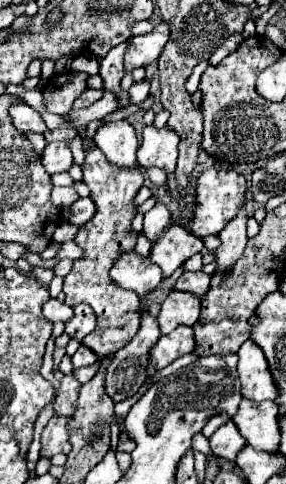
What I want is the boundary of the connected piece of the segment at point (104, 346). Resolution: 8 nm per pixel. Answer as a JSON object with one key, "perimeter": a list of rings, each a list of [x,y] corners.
{"perimeter":[[[95,147],[85,155],[83,163],[83,181],[91,189],[91,199],[97,205],[95,217],[81,227],[81,231],[75,237],[75,243],[85,249],[85,257],[77,259],[71,273],[65,277],[63,293],[67,305],[77,305],[81,301],[89,303],[97,315],[97,326],[93,333],[89,333],[83,339],[83,345],[89,347],[99,361],[111,359],[133,335],[139,331],[139,297],[133,291],[125,291],[123,287],[117,287],[109,279],[109,269],[113,267],[115,259],[119,257],[119,251],[129,251],[135,247],[137,233],[131,231],[131,221],[135,217],[135,205],[133,199],[137,191],[143,187],[143,173],[141,169],[125,169],[125,167],[113,167],[101,155],[101,151]]]}

